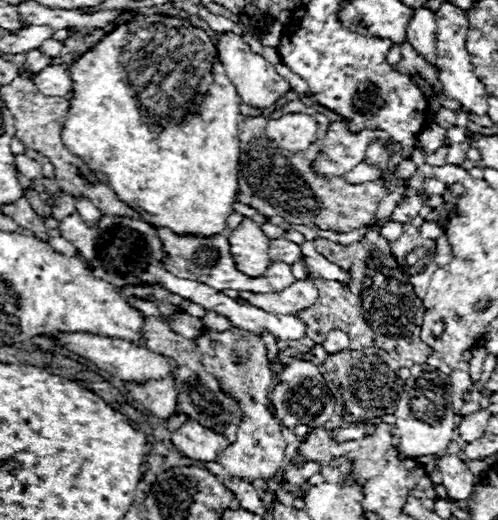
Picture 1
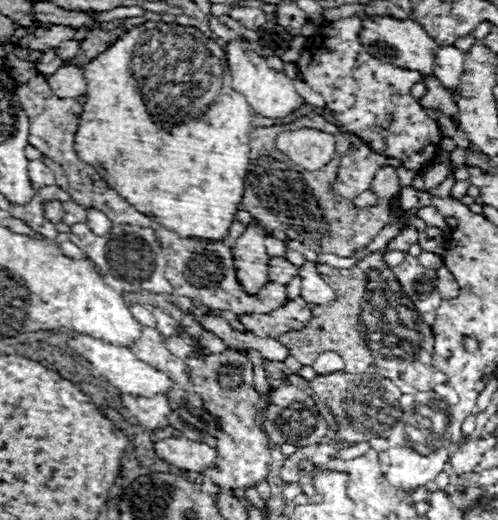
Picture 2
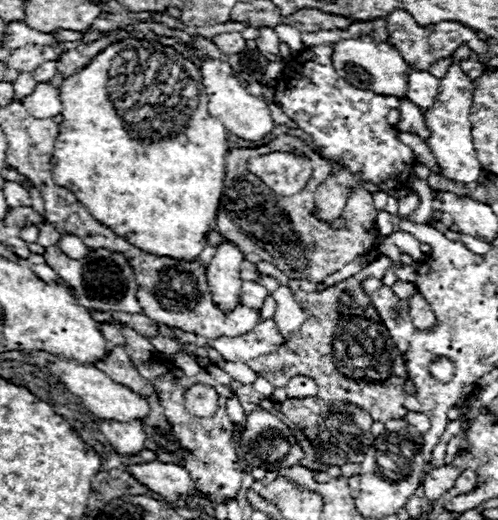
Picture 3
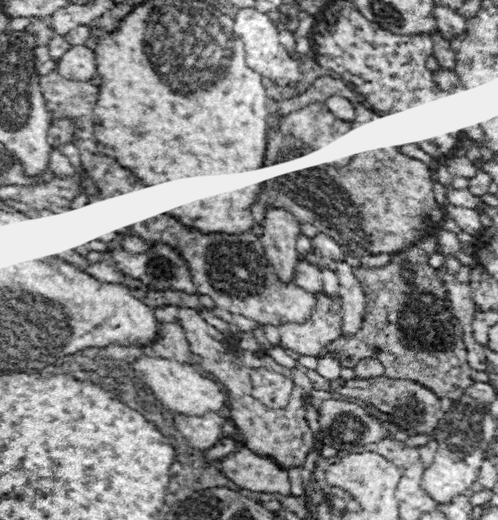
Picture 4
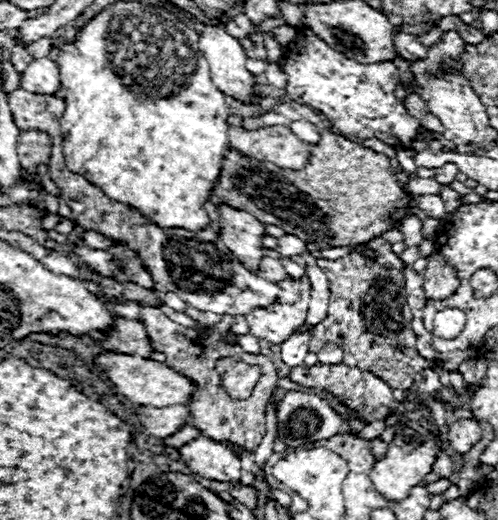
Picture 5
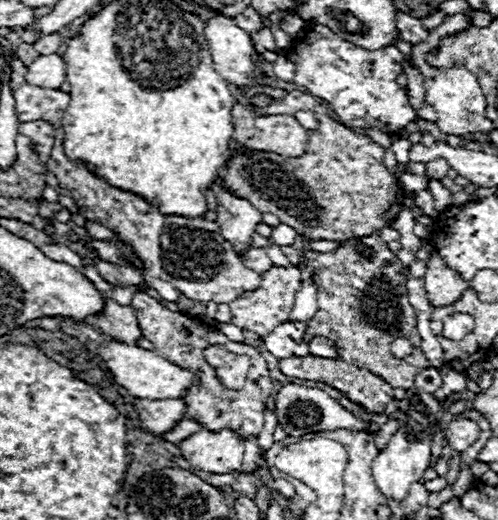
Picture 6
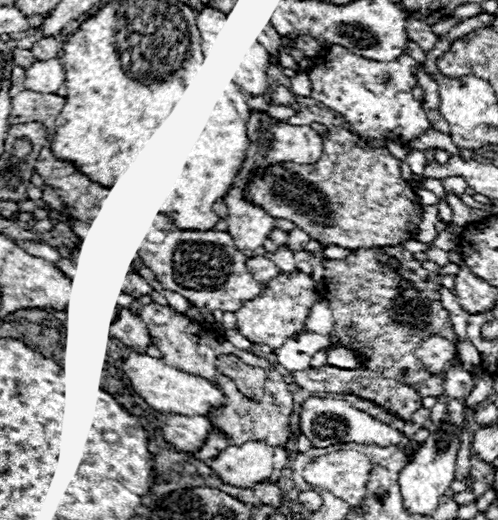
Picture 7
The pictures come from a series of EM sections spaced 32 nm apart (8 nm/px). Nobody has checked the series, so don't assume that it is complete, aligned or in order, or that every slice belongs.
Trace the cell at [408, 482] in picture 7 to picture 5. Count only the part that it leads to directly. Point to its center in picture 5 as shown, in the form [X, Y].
[419, 419]

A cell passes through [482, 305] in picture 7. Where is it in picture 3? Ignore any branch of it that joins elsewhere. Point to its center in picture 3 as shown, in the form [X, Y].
[423, 317]

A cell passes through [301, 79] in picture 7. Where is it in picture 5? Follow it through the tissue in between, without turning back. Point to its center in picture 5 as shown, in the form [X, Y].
[276, 77]

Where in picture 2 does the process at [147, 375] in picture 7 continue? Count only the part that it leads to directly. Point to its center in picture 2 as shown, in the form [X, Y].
[119, 366]

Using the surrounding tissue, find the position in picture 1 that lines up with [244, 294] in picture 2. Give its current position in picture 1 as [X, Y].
[247, 275]

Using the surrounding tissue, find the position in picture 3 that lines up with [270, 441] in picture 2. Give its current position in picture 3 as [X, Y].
[241, 466]

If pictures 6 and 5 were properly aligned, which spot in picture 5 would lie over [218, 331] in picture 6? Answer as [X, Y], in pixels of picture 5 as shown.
[234, 342]

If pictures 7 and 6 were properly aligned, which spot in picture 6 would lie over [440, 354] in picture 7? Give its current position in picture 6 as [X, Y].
[406, 349]

